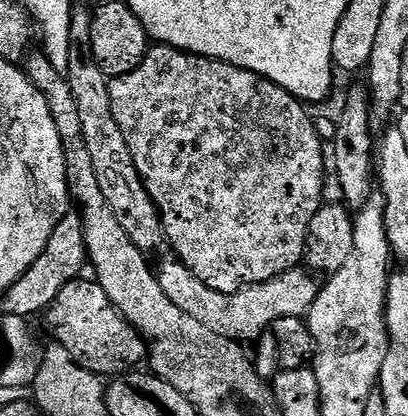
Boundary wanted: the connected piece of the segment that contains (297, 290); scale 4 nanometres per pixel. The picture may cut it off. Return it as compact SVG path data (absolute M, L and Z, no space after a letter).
M179 260L171 261L158 266L162 292L166 292L166 296L178 304L178 308L194 316L194 320L206 324L210 332L218 332L218 336L241 344L263 339L266 331L278 320L304 318L321 288L321 283L307 269L297 268L269 282L248 286L233 294L223 294L214 292L214 288L206 288L206 284L202 284L202 280L191 274Z

